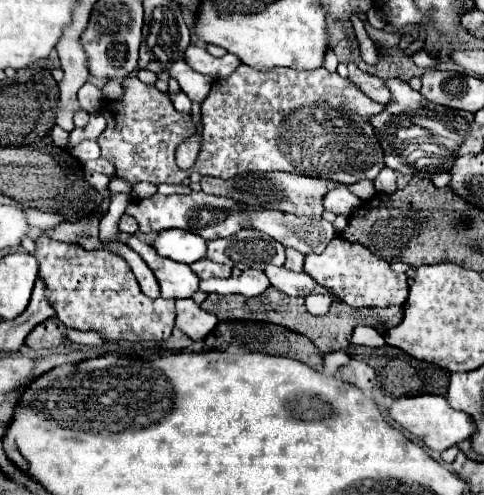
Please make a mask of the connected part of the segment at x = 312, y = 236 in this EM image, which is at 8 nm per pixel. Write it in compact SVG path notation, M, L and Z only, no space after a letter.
M247 208L247 212L251 214L251 228L269 234L283 246L295 248L301 254L321 254L335 236L335 230L327 220L307 220L265 208Z

